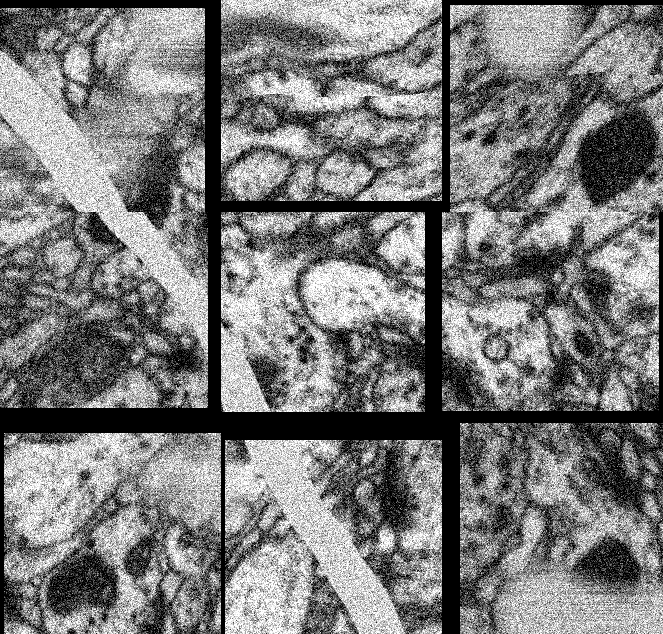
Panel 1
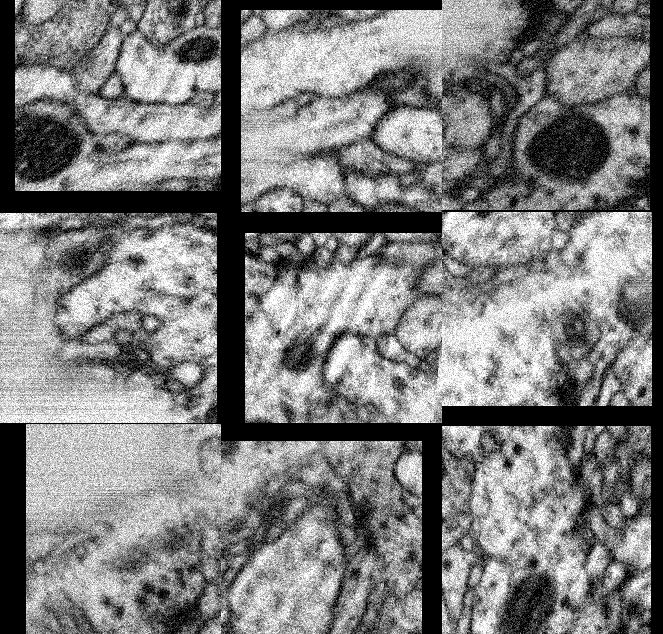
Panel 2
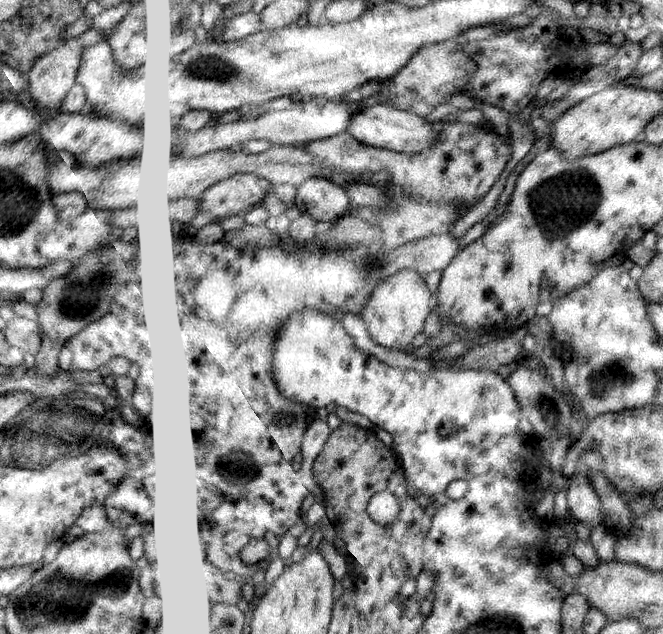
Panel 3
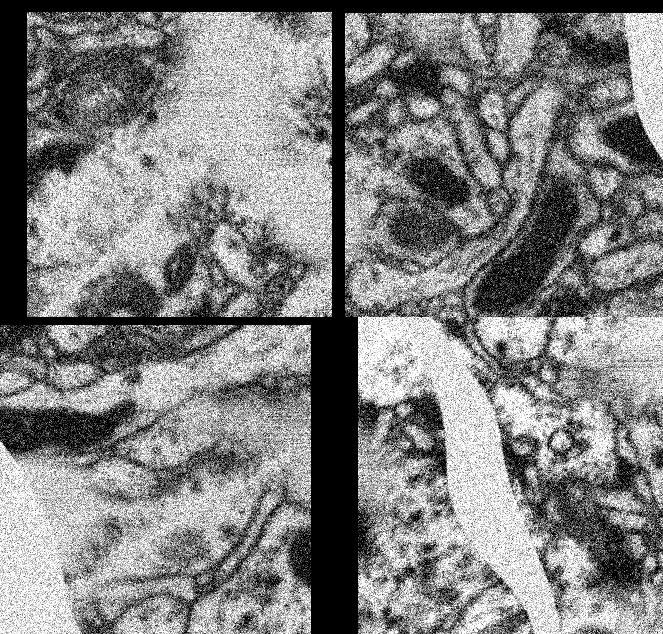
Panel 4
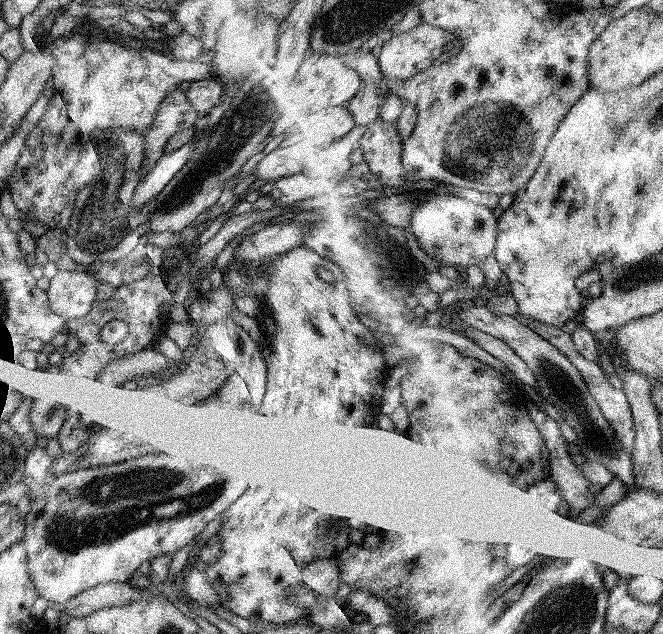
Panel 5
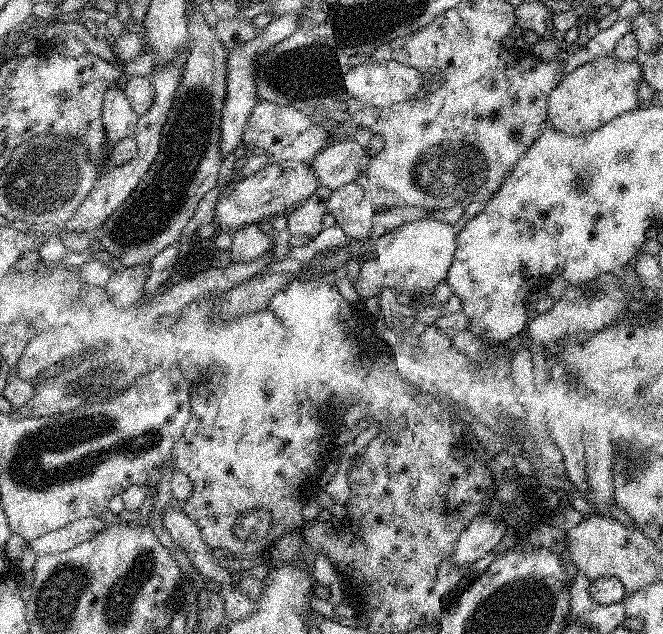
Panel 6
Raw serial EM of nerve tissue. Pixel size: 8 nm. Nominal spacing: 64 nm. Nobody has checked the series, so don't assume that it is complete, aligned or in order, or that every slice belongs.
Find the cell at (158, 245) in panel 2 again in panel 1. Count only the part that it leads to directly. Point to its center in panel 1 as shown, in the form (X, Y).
(280, 363)

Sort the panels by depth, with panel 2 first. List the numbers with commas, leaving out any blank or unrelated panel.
2, 3, 1, 4, 6, 5

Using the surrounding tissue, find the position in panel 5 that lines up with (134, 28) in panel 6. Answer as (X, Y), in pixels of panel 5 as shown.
(200, 32)

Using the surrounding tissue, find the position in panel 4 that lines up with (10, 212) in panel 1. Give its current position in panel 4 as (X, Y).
(408, 260)

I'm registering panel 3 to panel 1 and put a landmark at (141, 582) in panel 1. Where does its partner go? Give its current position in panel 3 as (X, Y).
(122, 610)

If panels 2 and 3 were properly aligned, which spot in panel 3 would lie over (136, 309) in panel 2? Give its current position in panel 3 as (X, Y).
(124, 354)

